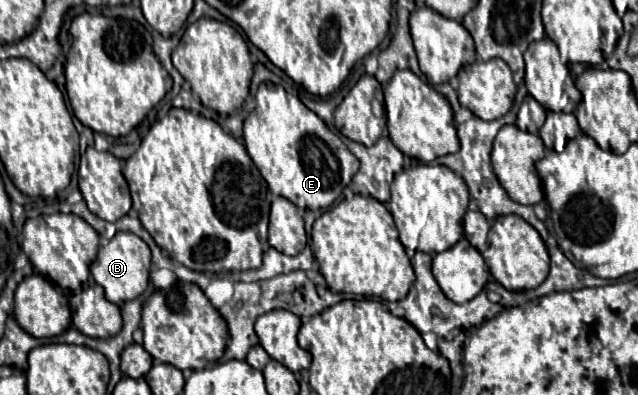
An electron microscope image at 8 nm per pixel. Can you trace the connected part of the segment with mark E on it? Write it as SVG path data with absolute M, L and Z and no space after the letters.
M274 83L258 87L256 107L244 121L244 145L270 191L286 197L298 209L318 211L330 207L360 169L360 161L320 117Z

